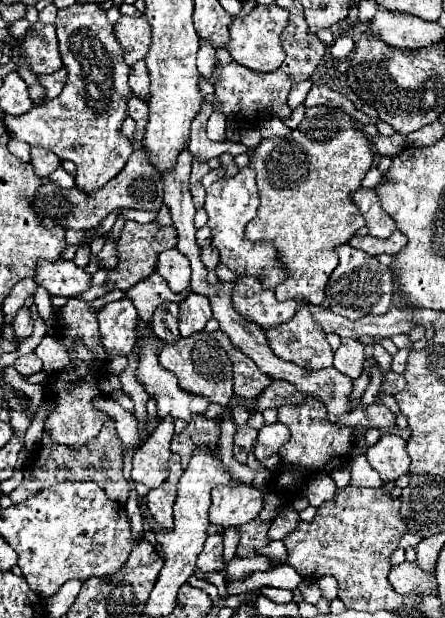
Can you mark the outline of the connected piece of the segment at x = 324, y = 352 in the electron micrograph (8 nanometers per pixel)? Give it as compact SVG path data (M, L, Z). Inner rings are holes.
M297 299L299 301L299 311L295 313L295 317L283 325L277 325L273 329L267 329L265 335L269 337L269 345L275 351L277 357L291 361L307 371L315 371L315 369L325 369L333 365L333 351L327 343L325 333L319 329L319 325L315 325L311 313L307 311L307 301L305 299Z

